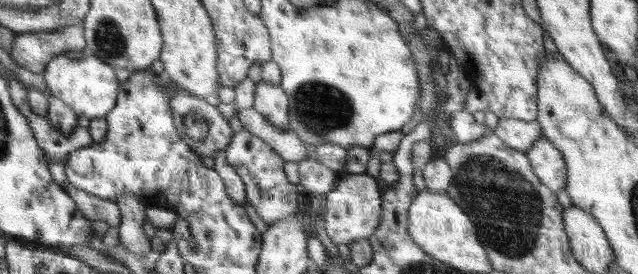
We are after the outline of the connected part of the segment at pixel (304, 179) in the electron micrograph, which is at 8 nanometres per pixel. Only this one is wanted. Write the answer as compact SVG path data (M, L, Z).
M315 158L302 159L298 163L300 188L307 194L327 195L338 182L338 172L324 166Z

